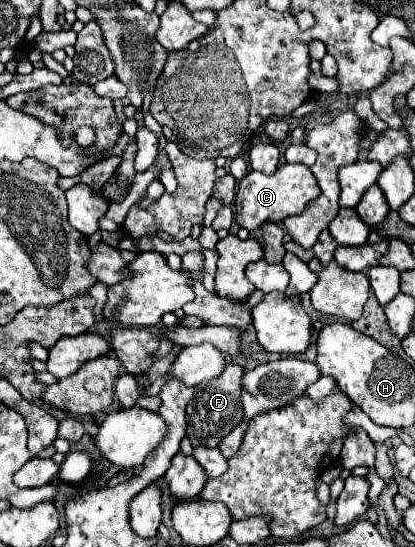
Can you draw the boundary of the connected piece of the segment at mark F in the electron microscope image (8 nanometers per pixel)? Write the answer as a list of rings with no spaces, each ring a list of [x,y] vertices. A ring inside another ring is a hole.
[[[226,363],[224,371],[218,377],[204,381],[204,383],[194,387],[194,397],[192,397],[192,401],[188,403],[188,409],[186,409],[186,423],[188,423],[186,435],[190,437],[194,447],[198,447],[198,445],[218,447],[222,437],[232,427],[236,427],[244,421],[242,403],[240,403],[242,375],[244,375],[244,369],[238,363]]]

